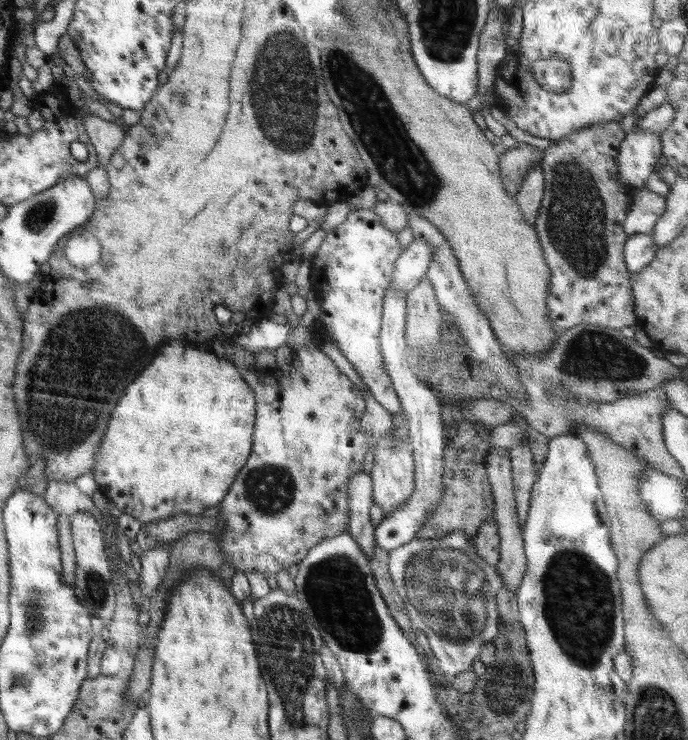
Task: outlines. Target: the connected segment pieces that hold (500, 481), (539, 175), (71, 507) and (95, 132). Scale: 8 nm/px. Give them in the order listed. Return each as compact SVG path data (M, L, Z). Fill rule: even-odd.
M491 448L486 464L486 472L490 481L493 501L495 502L495 516L498 524L498 536L500 536L500 558L495 568L503 580L503 584L517 593L518 587L524 578L526 568L526 555L523 541L523 531L517 515L517 502L513 486L512 464L510 464L510 452L506 448Z
M537 165L525 176L520 191L515 195L515 202L525 215L525 222L534 228L534 222L539 214L540 203L543 200L545 179L543 171Z
M50 480L45 490L44 500L57 515L88 511L102 518L102 511L98 510L91 496L80 492L74 480Z
M91 113L84 115L83 124L95 152L100 152L100 164L106 166L122 144L125 131L115 122L104 120Z

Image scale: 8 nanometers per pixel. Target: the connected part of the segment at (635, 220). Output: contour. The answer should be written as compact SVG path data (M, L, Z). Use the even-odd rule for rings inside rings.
M645 189L635 191L623 223L624 234L632 237L651 233L666 209L667 201L661 195Z

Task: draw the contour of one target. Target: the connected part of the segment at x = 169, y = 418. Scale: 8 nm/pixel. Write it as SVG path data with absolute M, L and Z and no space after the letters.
M170 341L172 344L164 346L162 352L152 360L152 364L140 372L140 376L126 388L124 400L116 404L116 412L112 412L112 424L107 424L107 433L100 444L99 455L96 456L95 468L92 468L95 481L99 489L104 491L118 512L130 514L138 522L146 523L152 520L166 520L180 514L200 515L203 510L211 506L218 506L228 489L237 479L238 472L244 468L246 460L252 452L252 437L256 422L256 397L252 387L242 379L242 373L235 364L220 358L203 346L186 346L186 343Z

